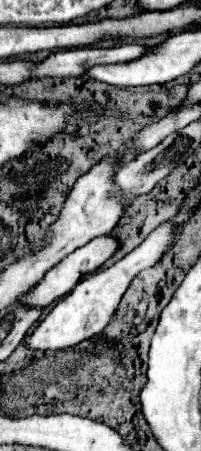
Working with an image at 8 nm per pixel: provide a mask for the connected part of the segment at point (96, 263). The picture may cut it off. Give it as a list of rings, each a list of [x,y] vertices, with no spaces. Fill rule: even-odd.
[[[100,236],[88,242],[88,246],[80,246],[80,250],[68,254],[68,258],[64,258],[52,270],[48,270],[48,274],[34,290],[30,290],[24,302],[32,306],[48,306],[54,300],[62,298],[84,276],[96,272],[116,252],[116,244],[120,246],[120,238]]]

